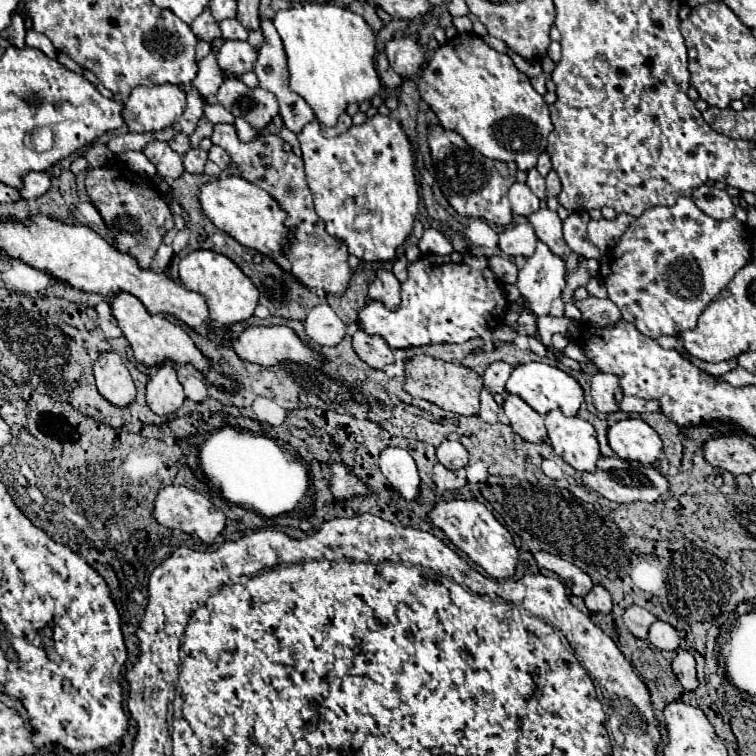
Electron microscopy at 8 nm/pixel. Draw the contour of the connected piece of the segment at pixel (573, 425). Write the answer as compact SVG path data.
M561 411L545 415L547 437L553 451L577 471L595 471L595 461L601 457L595 429L579 417L565 417Z

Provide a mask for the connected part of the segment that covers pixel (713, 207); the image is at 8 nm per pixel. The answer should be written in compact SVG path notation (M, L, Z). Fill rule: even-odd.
M701 185L693 191L691 199L695 205L709 217L713 219L731 219L735 215L735 205L727 191L711 187L711 185Z

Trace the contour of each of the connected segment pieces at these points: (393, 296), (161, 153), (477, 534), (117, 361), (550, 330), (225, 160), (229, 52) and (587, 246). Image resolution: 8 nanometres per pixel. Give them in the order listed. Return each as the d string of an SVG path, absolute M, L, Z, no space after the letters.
M377 269L375 279L369 283L371 299L383 301L389 309L395 309L401 301L401 283L387 269Z
M153 141L153 143L149 143L149 145L143 149L143 153L149 157L149 161L153 161L153 165L157 167L157 171L159 171L165 179L169 179L169 181L181 177L183 171L185 171L185 169L183 169L183 159L181 159L181 155L177 155L177 153L169 147L167 141Z
M463 499L441 501L427 513L427 519L435 527L439 527L451 539L451 543L459 551L463 551L473 563L481 565L493 579L501 581L515 573L517 563L519 563L519 551L513 543L513 537L483 503L475 499L473 501L463 501Z
M101 353L95 363L95 379L99 393L113 405L125 407L135 399L135 383L123 363L123 359L113 353Z
M543 315L537 319L537 331L541 335L541 343L547 347L551 343L553 333L565 333L569 327L571 319L567 317L553 317L553 315Z
M213 145L213 147L209 149L209 159L211 159L213 163L217 163L221 169L225 169L225 167L229 165L229 155L225 153L225 149L221 149L221 147L217 147L217 145Z
M225 39L223 45L219 47L219 67L235 75L251 71L255 59L257 59L257 49L251 47L247 41Z
M575 211L571 213L565 221L563 221L563 237L567 241L567 245L583 255L585 259L601 259L601 251L597 251L597 247L593 247L593 243L589 243L587 239L587 223L589 223L589 215L587 211Z

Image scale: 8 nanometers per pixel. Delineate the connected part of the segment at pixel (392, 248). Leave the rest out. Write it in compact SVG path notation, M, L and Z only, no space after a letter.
M377 113L361 125L353 125L347 133L329 139L321 133L319 123L315 121L303 127L299 133L299 143L305 161L307 185L315 201L315 211L325 221L327 233L341 239L349 253L363 261L391 261L397 253L397 247L411 233L419 207L414 151L401 123Z

